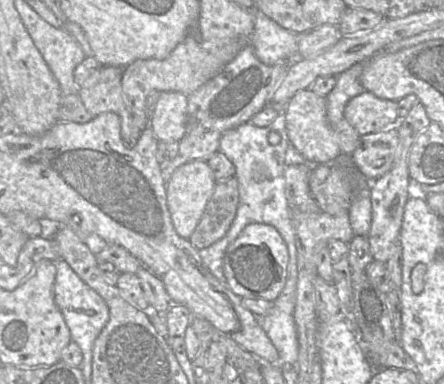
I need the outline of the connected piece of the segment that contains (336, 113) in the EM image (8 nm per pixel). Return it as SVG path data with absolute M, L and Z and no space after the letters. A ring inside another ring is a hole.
M366 62L354 64L336 77L336 84L326 97L326 116L331 126L344 118L346 104L365 91L361 75Z

